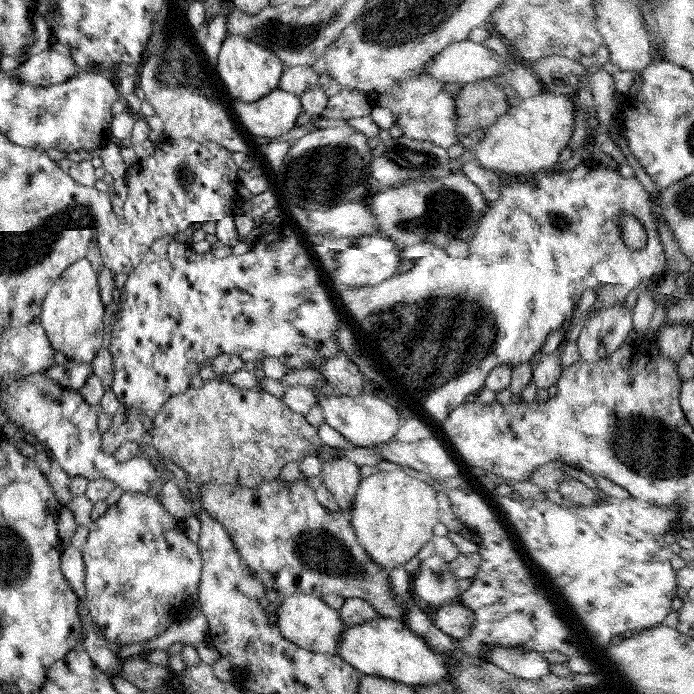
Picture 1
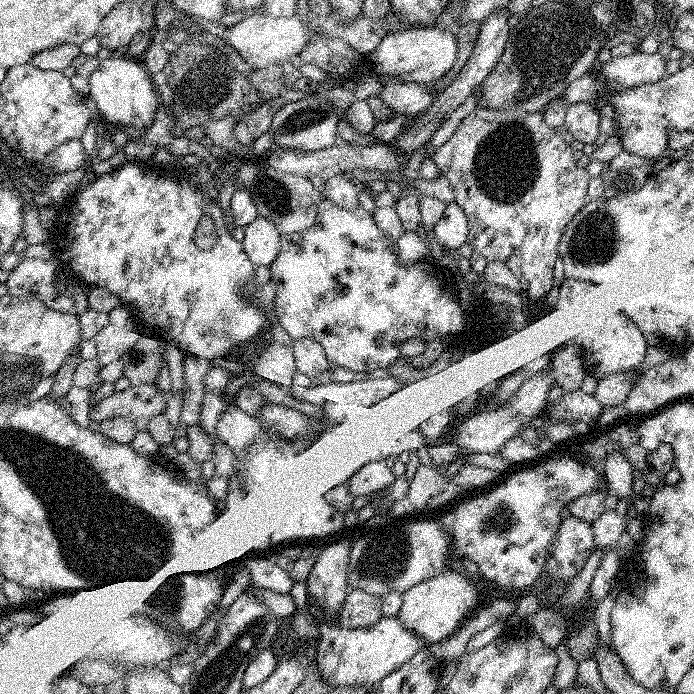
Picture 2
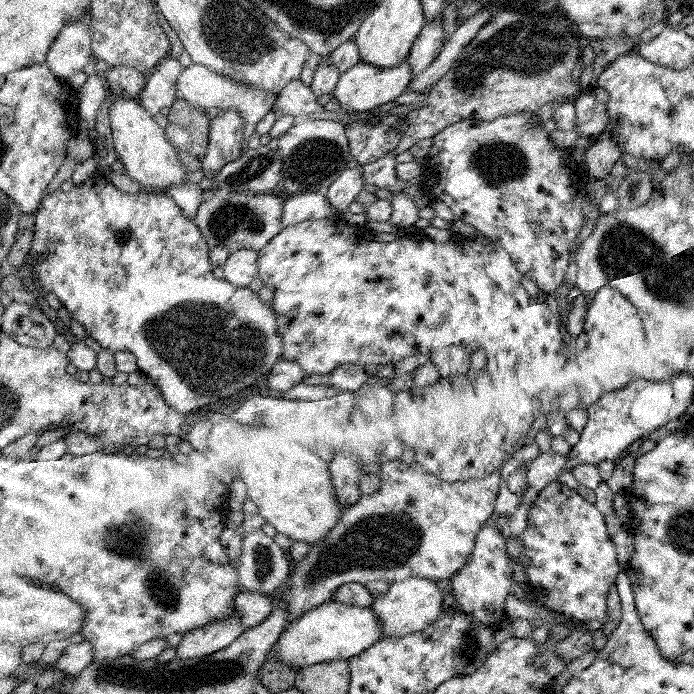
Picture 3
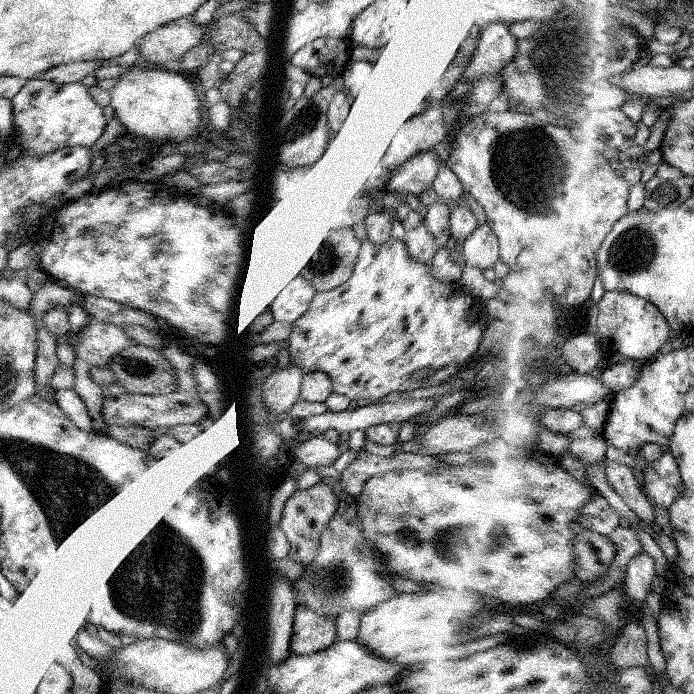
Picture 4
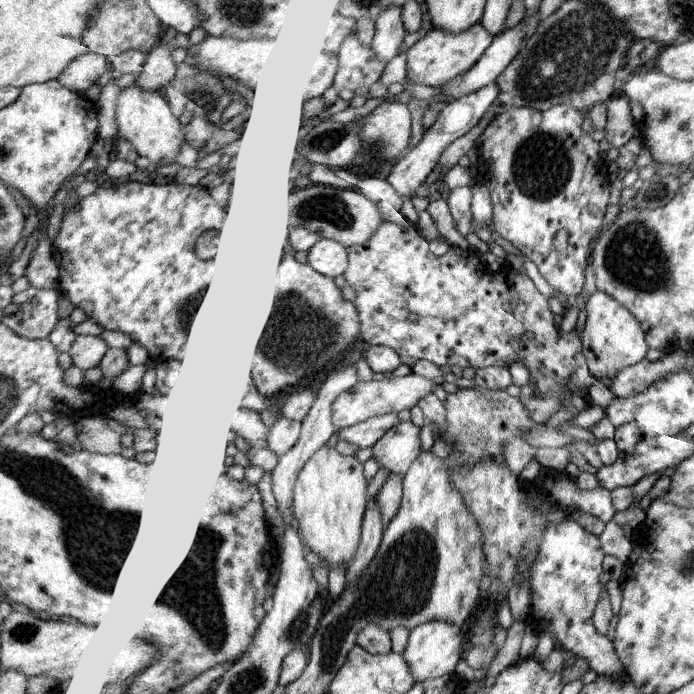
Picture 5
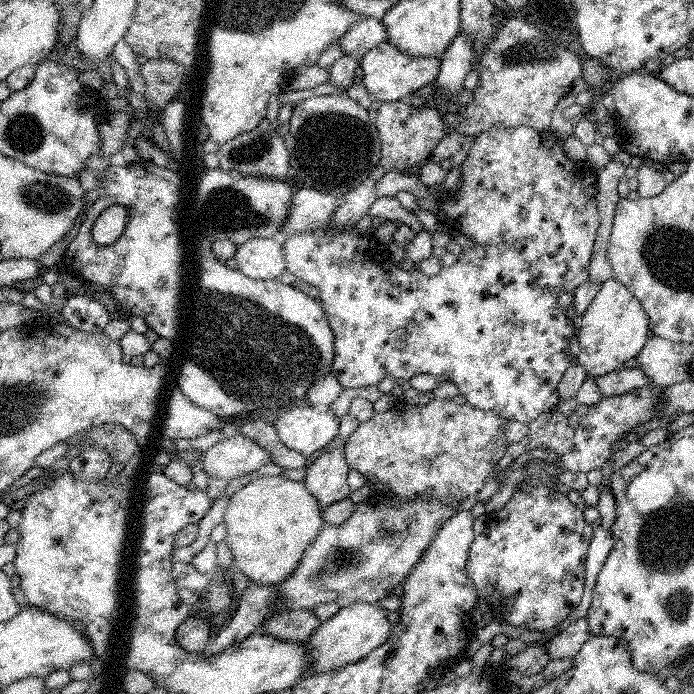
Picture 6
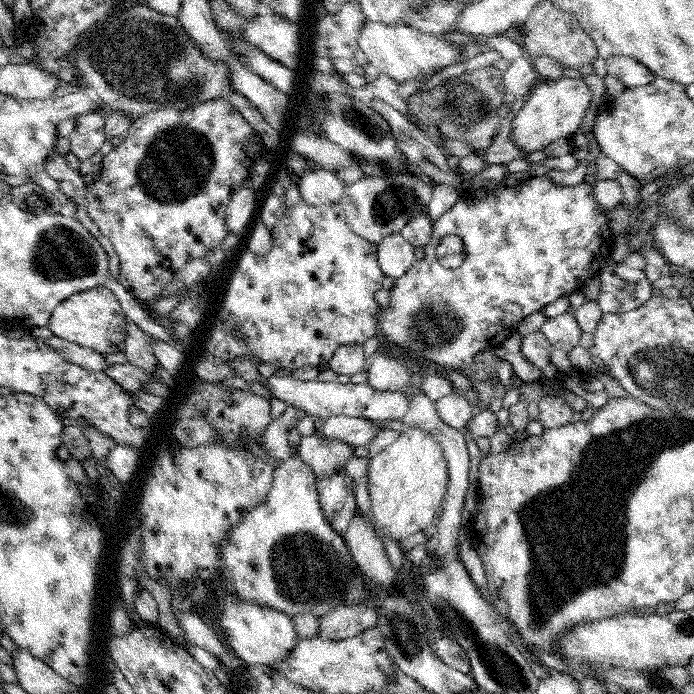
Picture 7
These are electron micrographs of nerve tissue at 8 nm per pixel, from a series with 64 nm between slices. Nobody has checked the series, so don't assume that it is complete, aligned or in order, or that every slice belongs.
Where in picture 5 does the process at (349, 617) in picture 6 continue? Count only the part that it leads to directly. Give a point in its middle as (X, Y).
(432, 650)

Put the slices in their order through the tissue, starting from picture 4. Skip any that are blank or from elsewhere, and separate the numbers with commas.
4, 2, 7, 5, 3, 1, 6

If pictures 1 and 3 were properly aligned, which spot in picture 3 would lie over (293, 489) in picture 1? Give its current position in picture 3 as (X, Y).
(408, 484)

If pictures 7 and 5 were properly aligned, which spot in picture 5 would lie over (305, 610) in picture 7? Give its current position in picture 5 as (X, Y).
(405, 620)

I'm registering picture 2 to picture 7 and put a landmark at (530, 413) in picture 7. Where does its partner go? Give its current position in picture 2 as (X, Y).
(147, 429)

